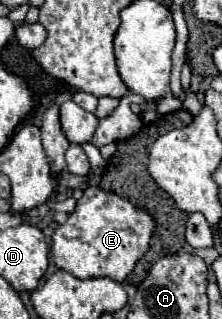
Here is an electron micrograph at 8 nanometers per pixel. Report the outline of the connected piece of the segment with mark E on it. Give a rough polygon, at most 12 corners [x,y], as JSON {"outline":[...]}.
{"outline":[[88,187],[54,231],[58,269],[124,281],[154,221]]}

